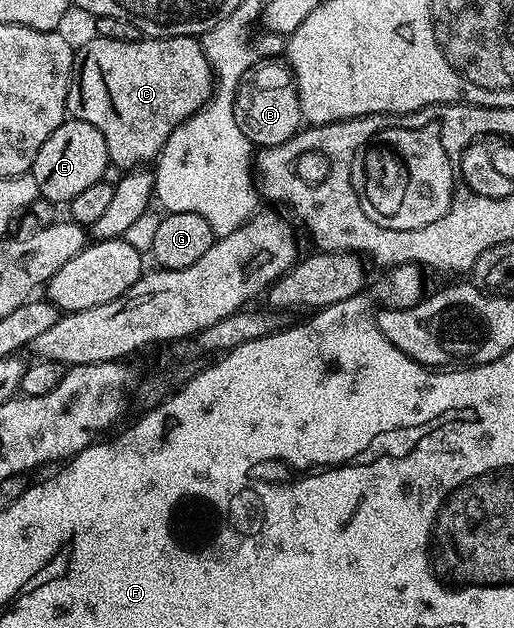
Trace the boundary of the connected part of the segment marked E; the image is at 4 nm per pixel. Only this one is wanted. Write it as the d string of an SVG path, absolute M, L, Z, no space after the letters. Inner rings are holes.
M70 117L59 128L55 128L43 148L39 148L39 156L35 156L31 173L38 195L46 203L67 204L75 196L79 196L79 192L91 188L91 184L102 181L106 177L105 169L110 169L110 166L103 132L99 132L99 128L87 124L82 118Z

